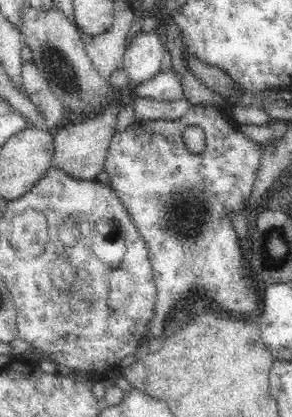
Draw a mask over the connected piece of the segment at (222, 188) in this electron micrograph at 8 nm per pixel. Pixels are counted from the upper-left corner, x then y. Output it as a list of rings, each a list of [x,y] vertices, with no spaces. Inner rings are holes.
[[[190,105],[189,112],[179,120],[139,120],[125,131],[116,132],[111,139],[103,171],[109,175],[110,187],[121,198],[137,231],[149,246],[149,258],[157,282],[155,313],[144,334],[147,342],[149,337],[161,335],[165,323],[170,321],[171,311],[175,311],[179,303],[197,295],[209,297],[230,315],[243,319],[255,320],[260,313],[259,289],[253,287],[243,265],[245,259],[239,249],[239,234],[233,229],[228,215],[246,209],[260,168],[263,145],[249,140],[237,126],[232,116]],[[188,125],[201,127],[205,133],[205,149],[198,154],[189,152],[183,141],[183,130]]]

